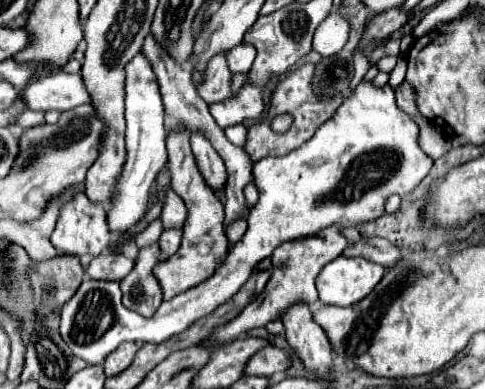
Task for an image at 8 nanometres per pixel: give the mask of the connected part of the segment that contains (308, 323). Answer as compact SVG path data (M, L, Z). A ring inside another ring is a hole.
M305 303L291 307L285 317L285 339L303 361L305 369L311 373L319 373L321 369L331 369L331 343L323 329L313 321L311 311Z

